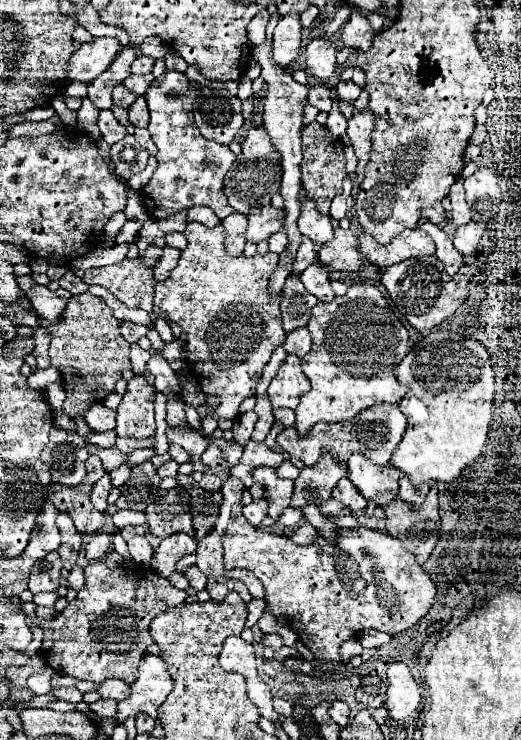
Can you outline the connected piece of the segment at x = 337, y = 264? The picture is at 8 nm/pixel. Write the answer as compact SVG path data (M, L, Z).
M336 228L334 238L320 246L318 260L330 270L356 272L362 266L362 254L358 250L358 238L350 230Z

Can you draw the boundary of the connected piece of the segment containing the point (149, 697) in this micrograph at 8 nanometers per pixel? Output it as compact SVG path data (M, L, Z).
M144 656L138 668L138 680L130 686L130 696L118 702L118 714L114 722L124 722L128 716L146 712L152 718L158 718L158 708L172 692L172 676L168 674L168 664L160 656Z

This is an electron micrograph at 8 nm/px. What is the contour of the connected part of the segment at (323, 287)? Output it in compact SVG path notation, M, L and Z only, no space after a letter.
M310 264L302 274L300 274L302 284L310 294L314 294L318 300L332 300L334 292L330 288L328 272L320 264Z

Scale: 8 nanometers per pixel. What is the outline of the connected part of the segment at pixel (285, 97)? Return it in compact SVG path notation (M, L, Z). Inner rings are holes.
M264 42L254 48L254 56L262 68L262 78L268 82L268 94L264 98L264 130L268 132L276 152L282 156L282 186L280 186L280 196L284 198L284 232L288 236L288 246L280 254L279 262L274 270L270 281L269 290L271 295L277 295L282 292L284 283L291 274L291 263L296 258L296 250L300 246L302 236L298 234L296 222L300 216L300 196L302 196L302 184L300 184L300 162L302 162L302 152L300 152L300 128L302 128L302 116L304 116L304 106L308 100L310 86L308 84L298 84L284 68L276 66L272 60L272 44Z

